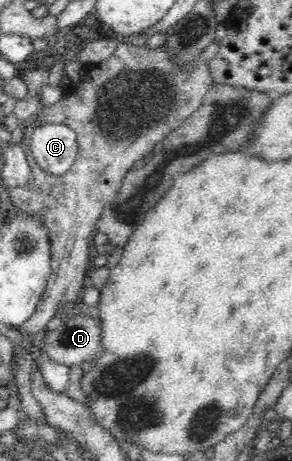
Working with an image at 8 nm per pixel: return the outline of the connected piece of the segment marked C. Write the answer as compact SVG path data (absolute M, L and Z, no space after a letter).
M65 124L39 125L29 148L41 169L58 177L71 170L79 152L75 130Z

